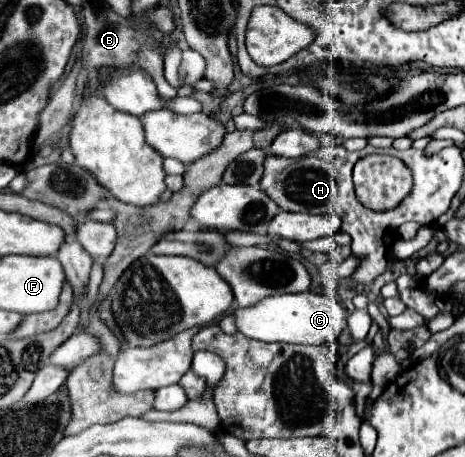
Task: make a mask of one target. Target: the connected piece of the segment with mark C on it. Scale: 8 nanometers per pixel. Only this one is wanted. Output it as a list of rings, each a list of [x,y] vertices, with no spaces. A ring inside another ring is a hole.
[[[312,291],[272,295],[258,301],[252,307],[236,309],[238,331],[246,337],[260,341],[280,341],[280,343],[302,343],[302,345],[332,345],[338,349],[338,337],[348,329],[348,311],[338,303],[338,299],[328,295],[316,295]]]

